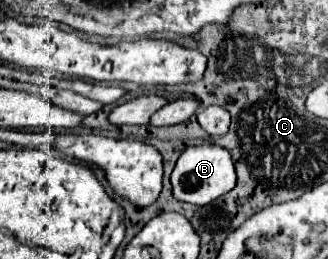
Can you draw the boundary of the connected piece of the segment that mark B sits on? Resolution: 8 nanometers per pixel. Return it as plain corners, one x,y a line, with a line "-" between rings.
201,144
201,146
189,146
179,156
173,172
171,172
171,184
173,184
173,196
181,202
205,206
219,196
231,192
235,188
237,176
235,166
231,160
229,150
217,146
217,144

